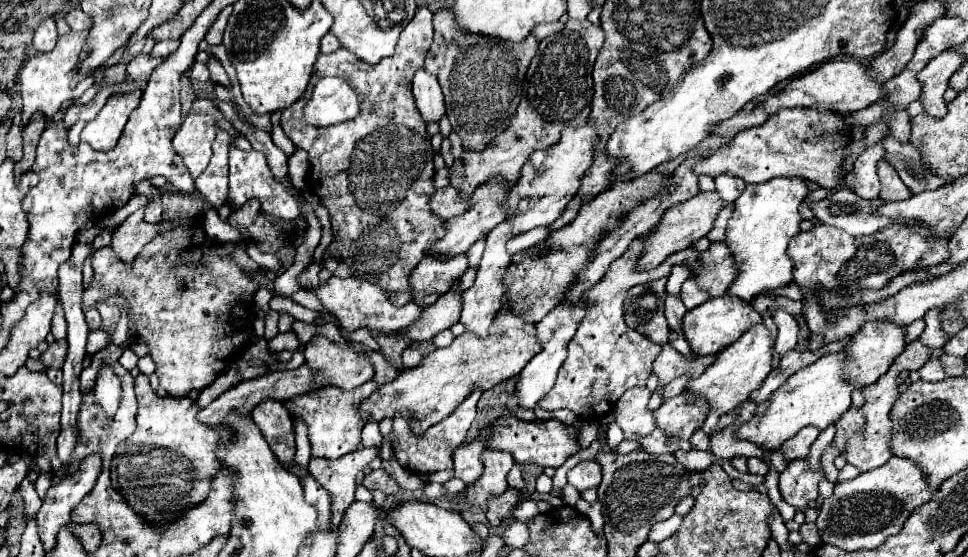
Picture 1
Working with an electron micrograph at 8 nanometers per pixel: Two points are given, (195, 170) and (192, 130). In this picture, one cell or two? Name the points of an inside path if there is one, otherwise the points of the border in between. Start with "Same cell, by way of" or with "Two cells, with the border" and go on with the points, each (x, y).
Same cell, by way of (198, 150)

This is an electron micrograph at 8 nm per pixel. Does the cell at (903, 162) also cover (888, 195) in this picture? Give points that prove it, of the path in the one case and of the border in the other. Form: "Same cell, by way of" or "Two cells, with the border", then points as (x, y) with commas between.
Two cells, with the border (884, 157), (896, 169), (898, 176), (900, 176), (902, 182), (906, 184), (913, 195)

